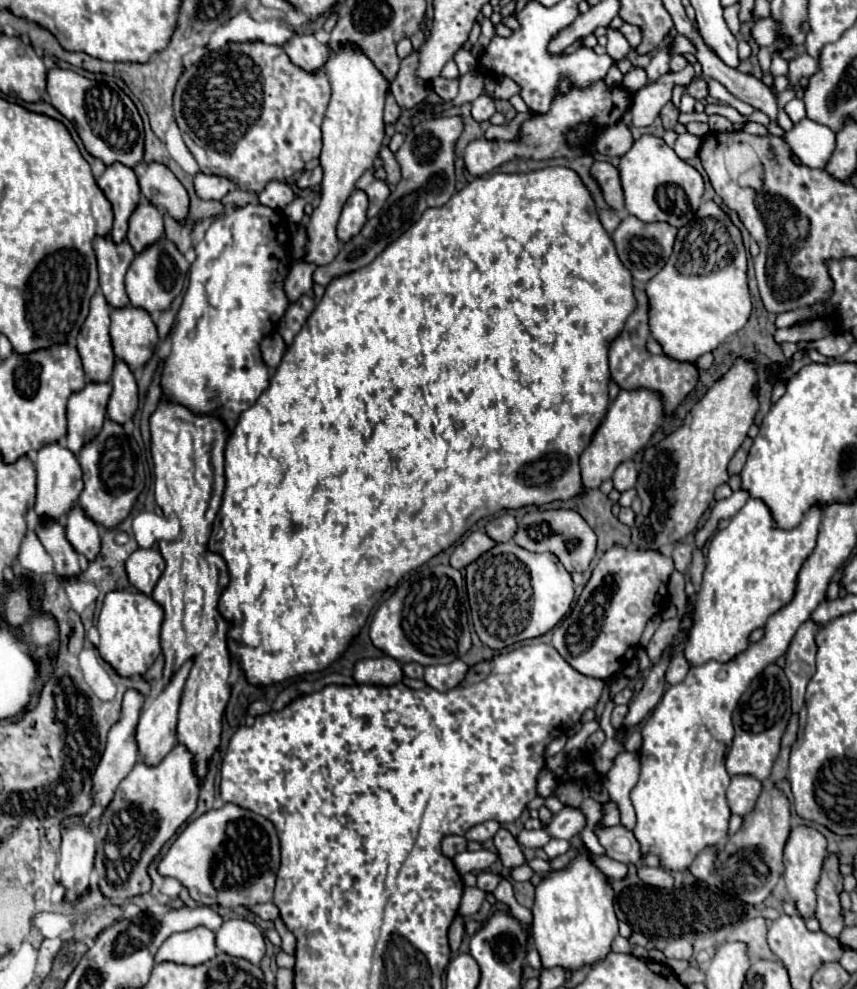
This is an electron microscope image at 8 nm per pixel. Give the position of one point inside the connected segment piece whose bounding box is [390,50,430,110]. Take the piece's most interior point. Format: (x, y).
(410, 91)

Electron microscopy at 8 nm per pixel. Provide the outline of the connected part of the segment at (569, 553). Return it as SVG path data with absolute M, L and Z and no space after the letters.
M536 510L536 512L528 512L518 522L518 532L514 536L514 542L518 546L522 546L524 550L534 552L534 554L542 554L542 552L554 554L568 572L584 574L588 570L592 558L596 556L596 534L586 524L586 520L574 510Z

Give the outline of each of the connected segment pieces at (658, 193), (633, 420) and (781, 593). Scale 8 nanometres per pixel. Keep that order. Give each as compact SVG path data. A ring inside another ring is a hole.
M644 134L634 140L632 148L620 156L618 172L626 196L626 210L632 216L638 216L642 222L666 220L676 228L682 228L682 224L688 224L694 218L704 192L702 176L696 168L678 158L662 138Z
M620 390L618 398L610 404L606 418L596 430L590 446L584 450L580 458L582 484L586 488L600 488L604 480L610 480L614 476L614 470L622 462L632 460L650 442L652 434L662 424L662 420L664 420L664 412L658 394L650 390Z
M750 498L746 506L732 516L728 528L718 530L708 546L704 580L696 594L694 622L684 648L690 666L710 660L730 662L742 654L756 628L764 628L768 618L782 610L794 598L798 572L816 548L820 526L820 508L814 506L794 530L772 528L772 516L762 500Z

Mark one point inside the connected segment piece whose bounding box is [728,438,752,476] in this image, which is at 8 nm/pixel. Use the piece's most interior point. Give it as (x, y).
(736, 464)

